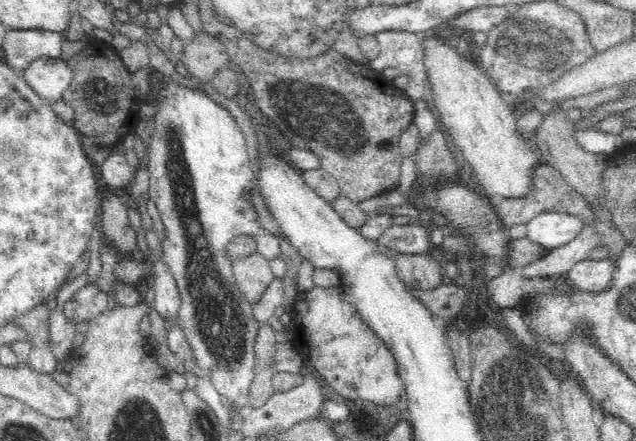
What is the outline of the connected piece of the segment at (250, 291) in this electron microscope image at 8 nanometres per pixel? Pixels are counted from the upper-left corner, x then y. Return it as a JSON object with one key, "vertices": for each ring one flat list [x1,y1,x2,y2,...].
{"vertices":[[259,252,248,254,245,258,238,258,232,262,237,286,251,304,255,304,263,296,265,289,275,278,269,262,270,260]]}

